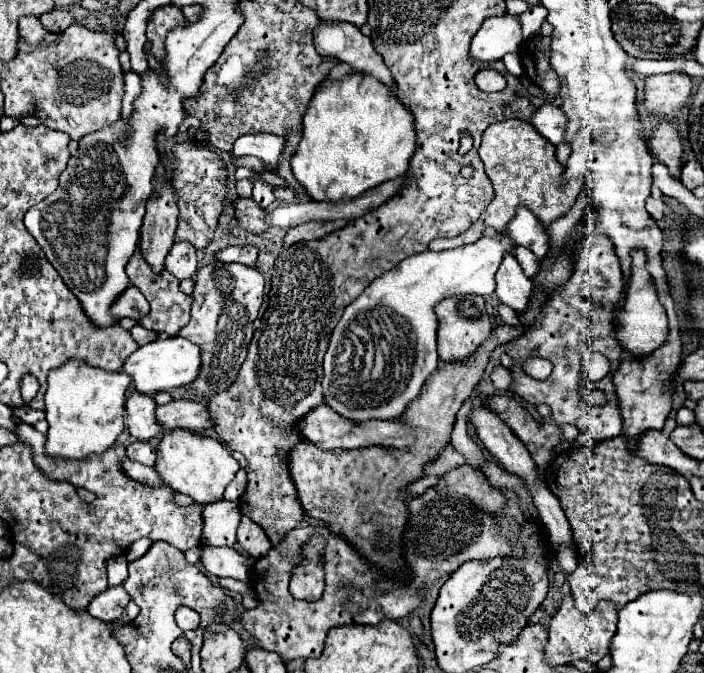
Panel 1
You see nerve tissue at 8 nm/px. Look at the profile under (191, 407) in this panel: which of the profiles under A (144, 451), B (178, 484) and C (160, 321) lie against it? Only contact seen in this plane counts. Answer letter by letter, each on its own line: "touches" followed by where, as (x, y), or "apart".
A: apart
B: touches (181, 427)
C: apart

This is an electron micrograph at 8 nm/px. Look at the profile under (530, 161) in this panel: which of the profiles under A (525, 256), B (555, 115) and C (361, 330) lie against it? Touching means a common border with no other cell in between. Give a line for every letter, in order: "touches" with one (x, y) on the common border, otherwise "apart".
A: apart
B: touches (541, 134)
C: touches (530, 210)

